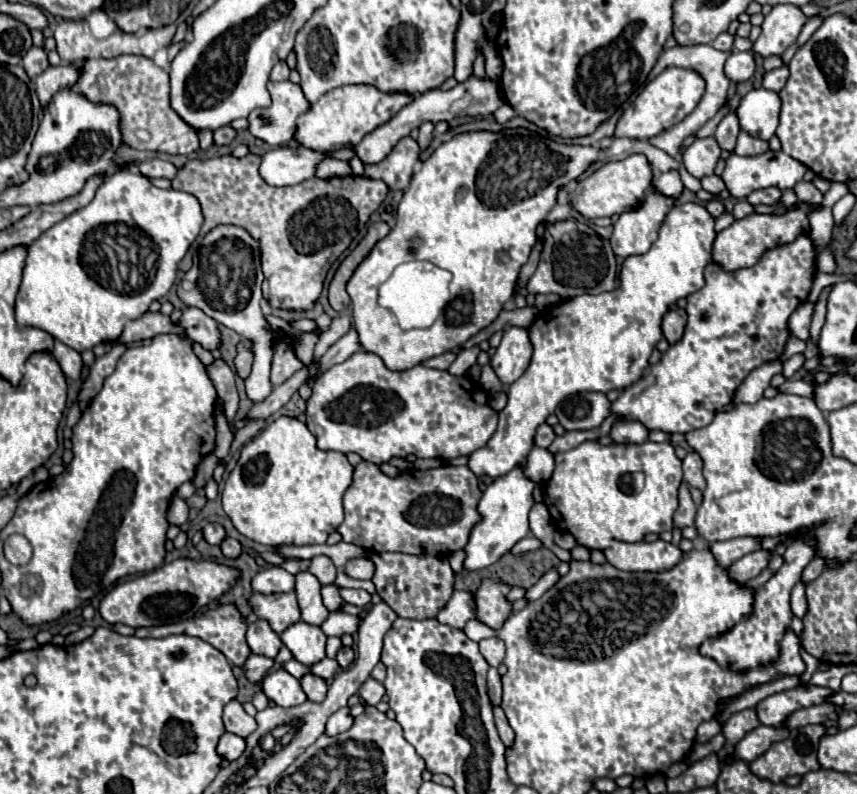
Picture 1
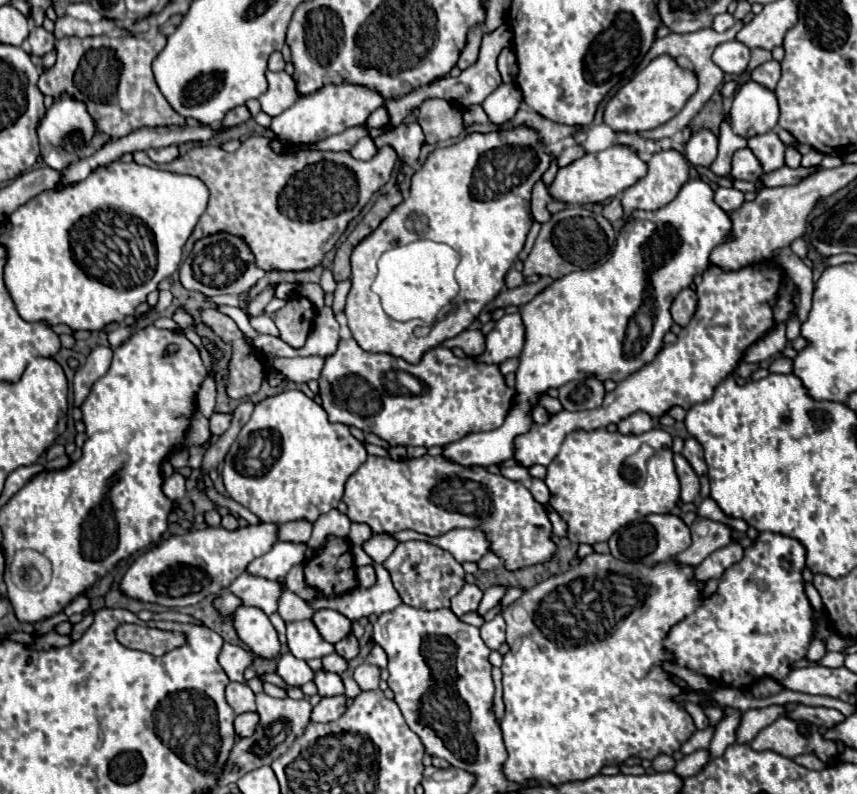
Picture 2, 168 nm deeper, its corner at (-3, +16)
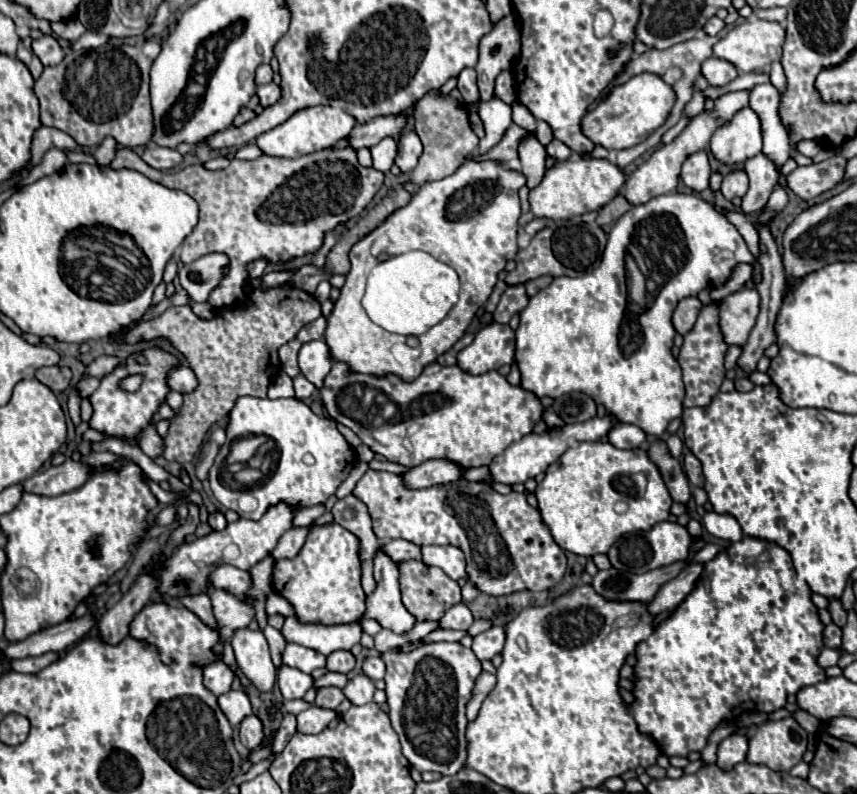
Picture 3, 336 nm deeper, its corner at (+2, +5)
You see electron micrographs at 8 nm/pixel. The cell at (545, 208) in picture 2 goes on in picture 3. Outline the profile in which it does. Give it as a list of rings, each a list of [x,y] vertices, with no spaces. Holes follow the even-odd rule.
[[[530,135],[528,139],[524,139],[520,143],[520,161],[522,161],[522,173],[528,179],[528,189],[534,189],[540,185],[540,181],[544,179],[546,167],[544,167],[544,159],[546,159],[546,149],[538,143],[538,139],[534,135]]]

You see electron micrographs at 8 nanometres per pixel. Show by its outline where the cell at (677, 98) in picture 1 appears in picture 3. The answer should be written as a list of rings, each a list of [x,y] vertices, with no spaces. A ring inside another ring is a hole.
[[[642,73],[632,77],[628,83],[614,87],[594,111],[588,111],[582,119],[582,131],[588,139],[606,149],[628,149],[642,143],[668,119],[674,101],[676,93],[672,85],[664,83],[660,75]]]

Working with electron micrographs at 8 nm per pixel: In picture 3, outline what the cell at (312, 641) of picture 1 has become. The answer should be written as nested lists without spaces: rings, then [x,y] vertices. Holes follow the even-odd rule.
[[[288,643],[282,653],[282,663],[294,669],[300,669],[304,673],[312,673],[318,667],[326,665],[326,657],[314,649],[302,647],[298,643]]]

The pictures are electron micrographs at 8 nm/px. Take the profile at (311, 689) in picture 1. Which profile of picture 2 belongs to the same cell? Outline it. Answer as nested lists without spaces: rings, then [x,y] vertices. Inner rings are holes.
[[[319,670],[315,674],[315,684],[319,688],[319,696],[337,696],[337,694],[343,694],[343,682],[341,682],[339,674]]]

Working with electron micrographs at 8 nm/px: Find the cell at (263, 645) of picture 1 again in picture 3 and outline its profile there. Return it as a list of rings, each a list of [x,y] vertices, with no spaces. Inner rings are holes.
[[[244,627],[234,631],[230,643],[234,647],[236,663],[244,671],[244,675],[260,691],[270,691],[276,681],[276,667],[272,663],[270,647],[264,633]]]

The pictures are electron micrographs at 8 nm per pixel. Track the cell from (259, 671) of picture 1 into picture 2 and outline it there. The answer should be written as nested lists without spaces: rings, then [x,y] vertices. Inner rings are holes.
[[[223,644],[221,654],[219,654],[219,664],[223,666],[225,674],[229,676],[229,680],[235,682],[243,682],[243,670],[247,666],[251,666],[251,662],[255,660],[255,654],[249,650],[243,650],[239,646],[233,644]]]

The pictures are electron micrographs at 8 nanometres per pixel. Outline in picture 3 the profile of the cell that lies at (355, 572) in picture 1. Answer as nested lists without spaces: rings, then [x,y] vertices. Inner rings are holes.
[[[392,539],[392,541],[386,541],[382,543],[382,549],[380,549],[384,555],[388,555],[392,561],[400,563],[400,561],[406,561],[406,559],[420,559],[420,547],[414,545],[414,543],[406,543],[404,539]]]

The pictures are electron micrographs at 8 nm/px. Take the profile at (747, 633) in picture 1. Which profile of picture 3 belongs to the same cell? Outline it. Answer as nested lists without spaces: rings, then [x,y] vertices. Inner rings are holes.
[[[744,537],[742,541],[732,543],[714,561],[704,563],[704,575],[702,575],[702,579],[696,583],[694,591],[678,605],[676,613],[670,619],[662,621],[654,629],[654,635],[650,635],[646,641],[638,643],[638,647],[636,647],[638,665],[634,669],[636,671],[636,677],[638,677],[636,691],[634,691],[636,701],[634,701],[634,705],[630,705],[630,713],[634,715],[634,719],[638,723],[638,729],[642,733],[648,733],[662,747],[662,753],[666,757],[672,757],[672,755],[686,757],[690,751],[702,751],[704,745],[706,745],[708,735],[712,733],[712,729],[720,721],[734,719],[734,717],[738,717],[738,715],[742,715],[746,711],[772,713],[772,711],[784,707],[788,695],[796,695],[798,689],[802,689],[806,685],[814,685],[814,683],[826,679],[824,669],[818,667],[818,663],[816,663],[816,657],[818,657],[818,653],[820,653],[820,649],[824,645],[822,643],[822,629],[824,629],[824,625],[820,623],[818,613],[816,613],[816,607],[810,601],[810,587],[806,587],[804,581],[798,581],[790,553],[786,549],[778,547],[776,543],[754,539],[754,537]]]

